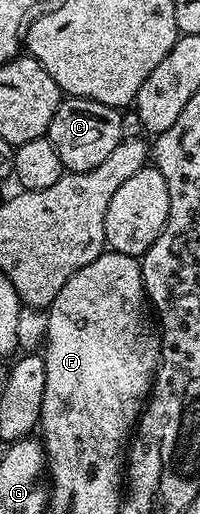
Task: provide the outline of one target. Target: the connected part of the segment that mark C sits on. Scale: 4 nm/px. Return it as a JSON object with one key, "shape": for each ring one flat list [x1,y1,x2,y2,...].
{"shape":[[66,97,51,116,48,139,59,152,59,160,66,171,78,174,87,172,91,168,99,168,112,150,121,142,120,122,122,111,120,109,99,104,95,100,86,98]]}

